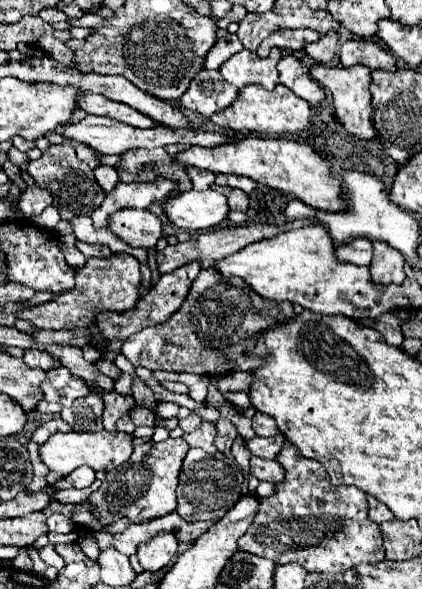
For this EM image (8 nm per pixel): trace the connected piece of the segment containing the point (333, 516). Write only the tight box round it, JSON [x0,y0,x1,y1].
[238,440,384,572]

